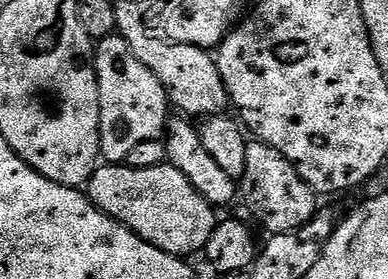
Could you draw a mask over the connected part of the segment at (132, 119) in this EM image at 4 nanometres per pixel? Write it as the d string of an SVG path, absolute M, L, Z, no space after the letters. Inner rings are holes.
M118 33L98 40L93 51L95 76L99 78L99 153L108 164L124 162L129 149L141 141L158 139L164 134L169 118L167 91L157 77L129 49Z

